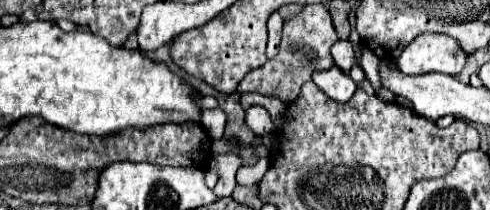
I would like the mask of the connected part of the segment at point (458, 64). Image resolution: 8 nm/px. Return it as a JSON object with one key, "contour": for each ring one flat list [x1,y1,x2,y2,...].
{"contour":[[440,33,418,35,396,59,398,69,408,75,446,73,458,75,466,63,464,51,456,47,456,41]]}

